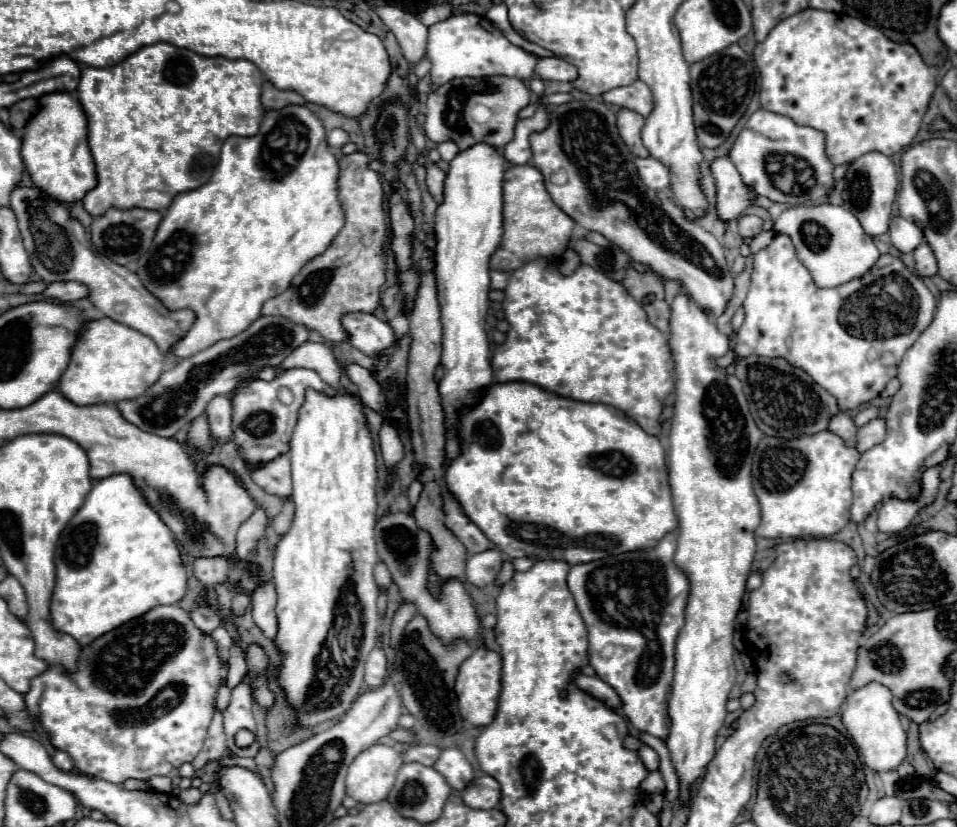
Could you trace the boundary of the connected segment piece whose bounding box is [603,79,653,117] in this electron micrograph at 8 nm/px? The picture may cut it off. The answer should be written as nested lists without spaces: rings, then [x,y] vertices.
[[[635,81],[633,85],[627,87],[617,87],[611,89],[603,95],[603,101],[609,105],[617,105],[617,107],[627,107],[643,117],[651,115],[651,107],[653,107],[653,95],[649,91],[649,87],[643,81]]]

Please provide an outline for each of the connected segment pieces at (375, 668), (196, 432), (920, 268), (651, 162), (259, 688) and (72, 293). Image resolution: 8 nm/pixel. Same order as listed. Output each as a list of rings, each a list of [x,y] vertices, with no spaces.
[[[375,647],[365,661],[365,685],[371,689],[383,685],[387,671],[389,671],[387,669],[387,657],[385,657],[381,647]]]
[[[201,415],[201,417],[197,417],[197,419],[193,421],[193,425],[191,425],[191,431],[189,431],[189,443],[193,443],[193,445],[203,447],[203,449],[209,451],[209,449],[211,449],[209,437],[211,437],[211,431],[209,431],[207,419],[205,419],[205,415]]]
[[[925,241],[913,251],[913,255],[915,255],[915,265],[917,265],[917,275],[931,277],[937,273],[937,259]]]
[[[637,157],[635,159],[635,165],[637,165],[637,171],[639,171],[639,177],[643,179],[643,183],[655,191],[659,189],[665,189],[669,187],[671,183],[671,173],[667,171],[667,167],[663,167],[663,163],[659,163],[657,159],[651,159],[651,157]]]
[[[257,677],[257,681],[255,681],[255,697],[257,697],[257,701],[261,703],[263,709],[267,709],[273,703],[273,695],[267,689],[265,677]]]
[[[69,281],[49,283],[47,289],[43,291],[43,295],[47,299],[55,299],[55,301],[67,303],[67,301],[75,301],[75,299],[87,297],[87,287],[81,285],[81,283],[69,283]]]

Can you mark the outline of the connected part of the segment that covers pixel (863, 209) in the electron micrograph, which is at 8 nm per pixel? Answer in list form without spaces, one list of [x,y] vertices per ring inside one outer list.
[[[865,153],[859,159],[849,163],[849,169],[843,177],[843,189],[841,189],[841,197],[843,197],[843,207],[847,211],[851,211],[861,227],[867,231],[867,235],[877,237],[887,233],[889,229],[889,221],[891,221],[891,207],[897,195],[897,167],[891,161],[891,157],[883,155],[883,153]]]

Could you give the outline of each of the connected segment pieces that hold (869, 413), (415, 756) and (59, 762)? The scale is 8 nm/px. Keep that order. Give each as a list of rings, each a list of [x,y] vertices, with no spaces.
[[[863,407],[859,413],[855,413],[855,417],[853,417],[853,423],[857,425],[857,427],[863,427],[863,425],[867,425],[871,419],[875,419],[879,415],[879,409],[877,407]]]
[[[409,745],[403,753],[403,763],[423,763],[423,765],[433,765],[435,759],[439,757],[441,749],[435,745]]]
[[[55,751],[53,763],[55,763],[59,769],[63,769],[63,771],[73,771],[73,759],[71,759],[65,751]]]

